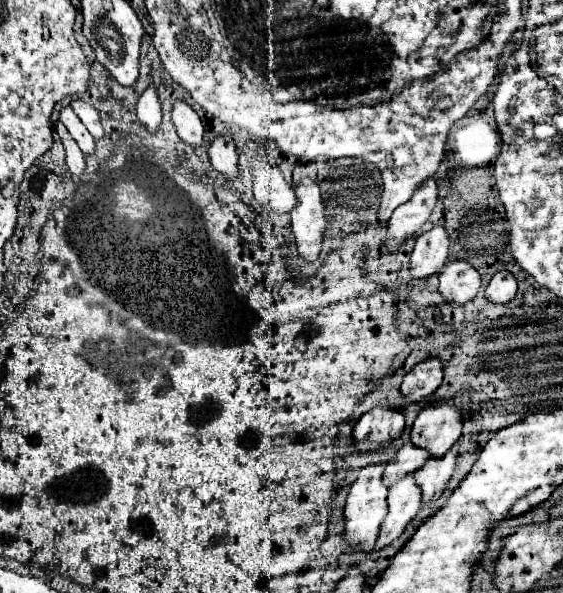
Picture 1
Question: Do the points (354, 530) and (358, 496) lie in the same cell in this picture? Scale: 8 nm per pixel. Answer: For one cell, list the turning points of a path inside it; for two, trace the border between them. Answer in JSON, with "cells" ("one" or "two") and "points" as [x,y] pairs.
{"cells":"one","points":[[355,513]]}

